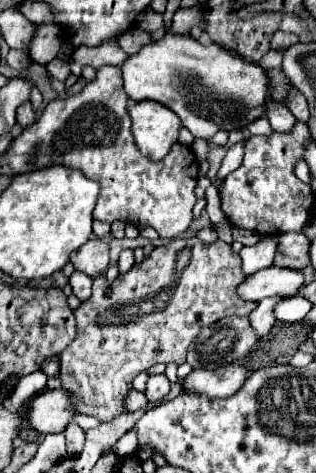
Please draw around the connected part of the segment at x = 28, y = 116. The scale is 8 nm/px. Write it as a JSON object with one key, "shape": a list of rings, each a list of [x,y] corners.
{"shape":[[[25,102],[25,104],[21,104],[21,106],[17,108],[17,122],[19,122],[23,128],[35,122],[35,112],[33,112],[33,108],[31,108],[31,102]]]}

